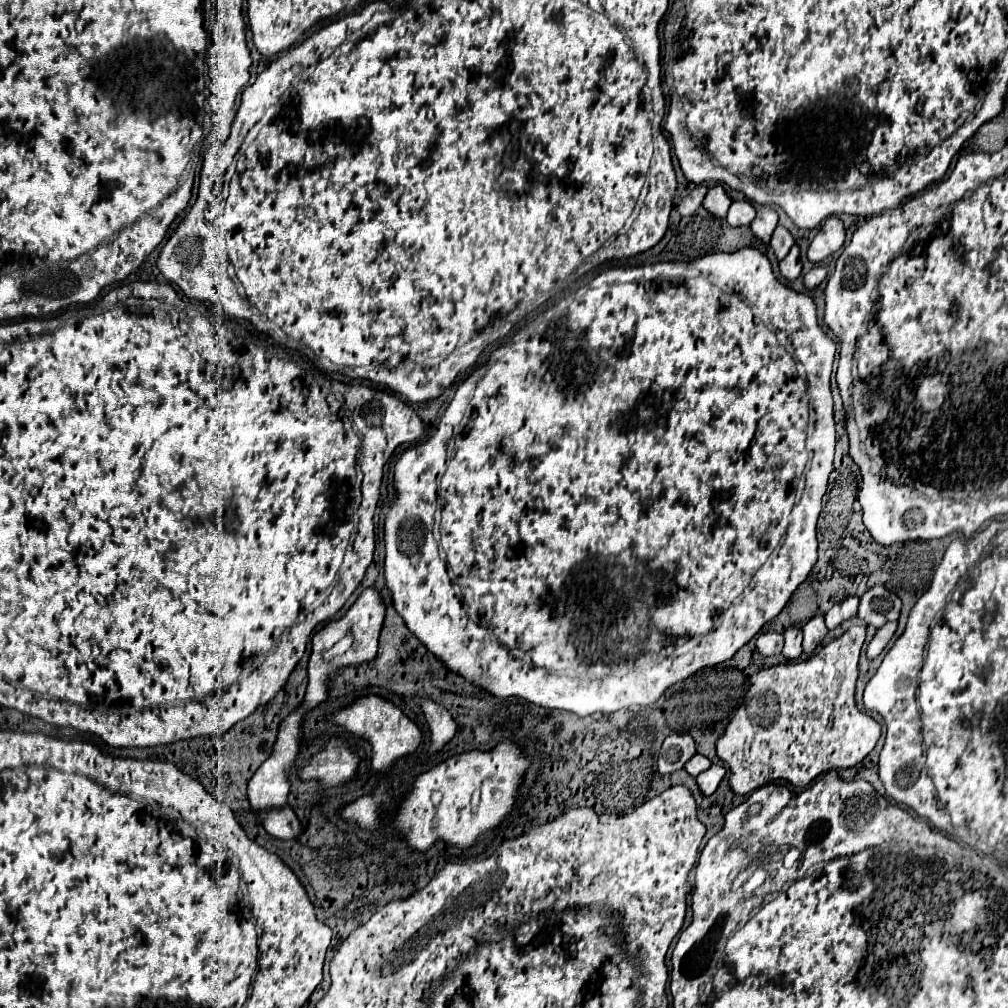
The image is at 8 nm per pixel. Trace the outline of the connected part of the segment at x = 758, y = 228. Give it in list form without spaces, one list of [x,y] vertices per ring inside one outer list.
[[[762,207],[750,227],[752,227],[752,231],[754,231],[756,237],[760,237],[764,243],[768,243],[770,237],[772,237],[772,233],[774,233],[774,229],[776,229],[776,225],[778,225],[776,211],[770,209],[770,207]]]

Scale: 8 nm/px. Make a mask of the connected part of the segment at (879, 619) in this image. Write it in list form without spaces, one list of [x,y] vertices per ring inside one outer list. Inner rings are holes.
[[[874,585],[860,597],[858,617],[876,629],[900,617],[900,597],[882,585]]]

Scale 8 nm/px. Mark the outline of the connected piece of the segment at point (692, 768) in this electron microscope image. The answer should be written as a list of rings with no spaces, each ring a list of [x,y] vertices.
[[[694,755],[694,757],[688,761],[688,765],[684,765],[684,769],[686,769],[692,777],[696,777],[696,775],[700,775],[702,771],[706,771],[710,765],[712,765],[712,761],[710,761],[708,757],[704,757],[704,755]]]

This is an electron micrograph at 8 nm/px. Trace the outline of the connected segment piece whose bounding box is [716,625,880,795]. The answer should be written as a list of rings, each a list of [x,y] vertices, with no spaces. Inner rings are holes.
[[[854,625],[850,627],[842,637],[830,641],[828,645],[824,645],[822,649],[818,649],[816,653],[812,653],[806,661],[802,663],[796,663],[796,661],[790,661],[790,663],[784,663],[784,665],[776,665],[776,667],[770,667],[770,669],[762,669],[758,671],[754,677],[752,677],[752,685],[742,701],[742,705],[738,707],[736,715],[730,719],[730,725],[728,729],[724,731],[724,735],[718,739],[716,743],[716,753],[722,761],[728,763],[728,769],[730,769],[730,787],[736,795],[748,795],[752,793],[754,789],[770,783],[770,781],[776,781],[776,779],[786,779],[790,781],[792,785],[808,785],[816,775],[820,773],[826,773],[830,769],[840,769],[840,767],[854,767],[858,765],[874,747],[876,747],[876,741],[880,737],[880,725],[866,713],[858,711],[856,707],[856,701],[854,701],[854,689],[856,689],[856,679],[858,679],[858,657],[860,657],[860,649],[862,649],[862,643],[864,643],[864,637],[866,637],[866,629],[860,627],[860,625]]]

